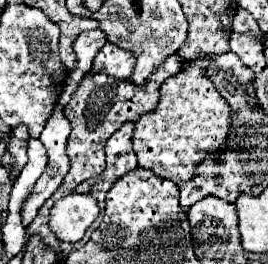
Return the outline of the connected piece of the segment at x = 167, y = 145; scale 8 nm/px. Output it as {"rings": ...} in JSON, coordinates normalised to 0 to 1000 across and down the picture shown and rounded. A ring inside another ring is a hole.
{"rings":[[[873,197],[828,212],[769,212],[724,235],[701,235],[657,288],[627,295],[597,326],[597,386],[567,432],[537,432],[522,462],[500,470],[500,576],[515,591],[515,629],[567,644],[582,667],[694,689],[716,674],[716,644],[761,606],[769,583],[799,583],[836,553],[858,477],[851,386],[813,356],[799,318],[754,288],[754,258],[806,235],[806,250],[866,273],[888,318],[940,311],[940,265],[896,235]]]}

